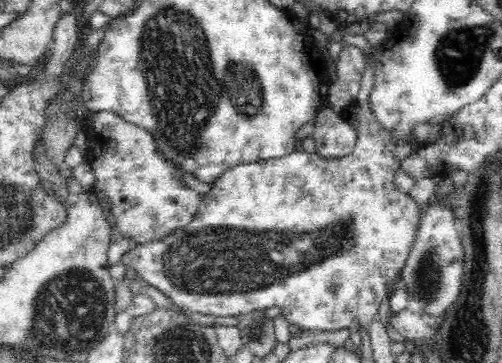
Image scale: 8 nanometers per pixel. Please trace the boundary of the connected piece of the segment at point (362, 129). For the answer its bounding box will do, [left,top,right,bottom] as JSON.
[120,51,418,333]

